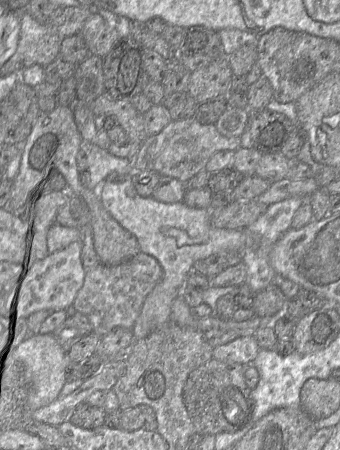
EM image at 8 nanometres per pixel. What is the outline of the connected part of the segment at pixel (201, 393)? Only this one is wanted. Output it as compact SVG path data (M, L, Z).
M210 359L189 375L183 400L197 434L234 433L253 427L250 425L254 411L252 390L246 383L245 366L241 364Z

